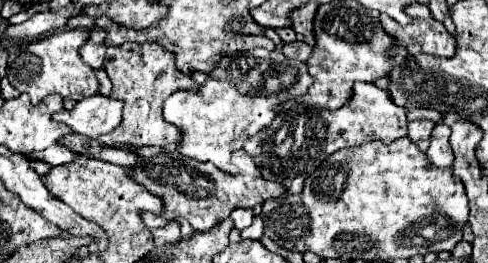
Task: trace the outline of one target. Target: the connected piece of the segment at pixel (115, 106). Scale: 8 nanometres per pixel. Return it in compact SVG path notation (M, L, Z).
M95 95L79 101L71 111L53 115L55 121L69 125L75 133L89 139L111 133L123 119L123 101L105 95Z

